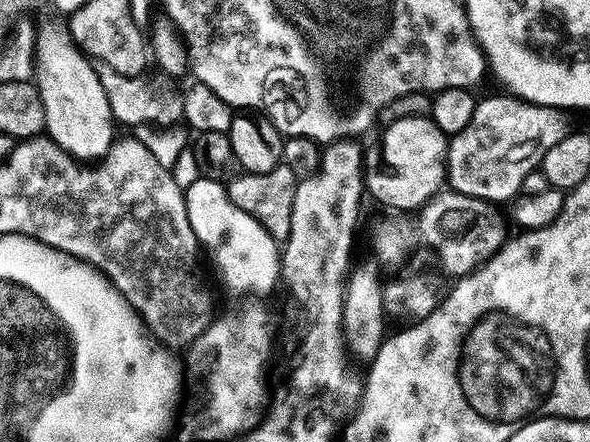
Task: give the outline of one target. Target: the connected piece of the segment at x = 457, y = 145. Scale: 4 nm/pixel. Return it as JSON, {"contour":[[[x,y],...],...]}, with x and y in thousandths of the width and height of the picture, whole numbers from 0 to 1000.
{"contour":[[[858,217],[807,226],[795,287],[763,312],[756,407],[769,434],[827,459],[864,457],[881,434],[890,400],[919,376],[931,333],[961,308],[964,285],[949,249]]]}

